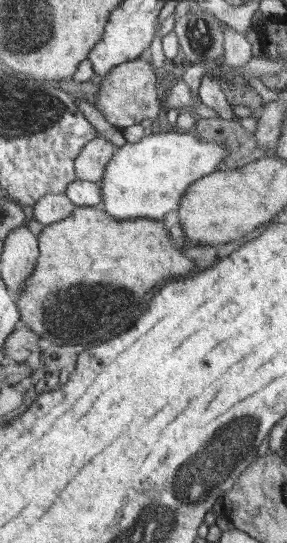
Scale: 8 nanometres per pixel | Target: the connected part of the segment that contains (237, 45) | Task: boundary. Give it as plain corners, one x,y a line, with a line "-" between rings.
227,20
226,24
223,23
223,26
224,53
220,61
227,67
232,68
239,68
246,65
254,54
250,40
246,37
245,33
235,31
234,27
232,27

